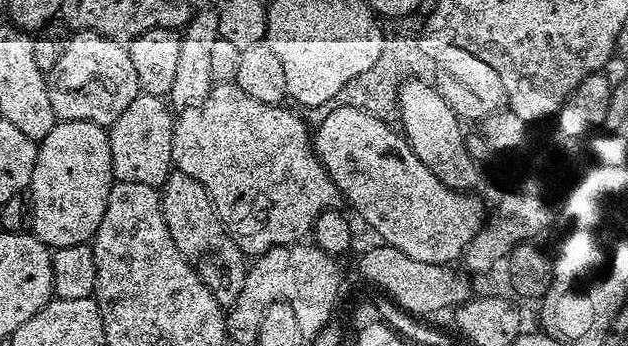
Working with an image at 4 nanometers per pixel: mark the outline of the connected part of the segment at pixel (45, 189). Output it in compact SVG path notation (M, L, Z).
M66 121L56 122L55 128L52 129L39 143L39 152L37 153L37 165L33 169L31 186L29 188L29 198L31 201L31 231L47 247L52 249L64 247L65 245L81 245L82 243L91 243L95 238L97 229L101 225L101 217L105 217L105 205L109 201L111 184L113 176L111 173L111 154L109 153L109 137L107 136L108 128L98 127L96 123L89 121Z

